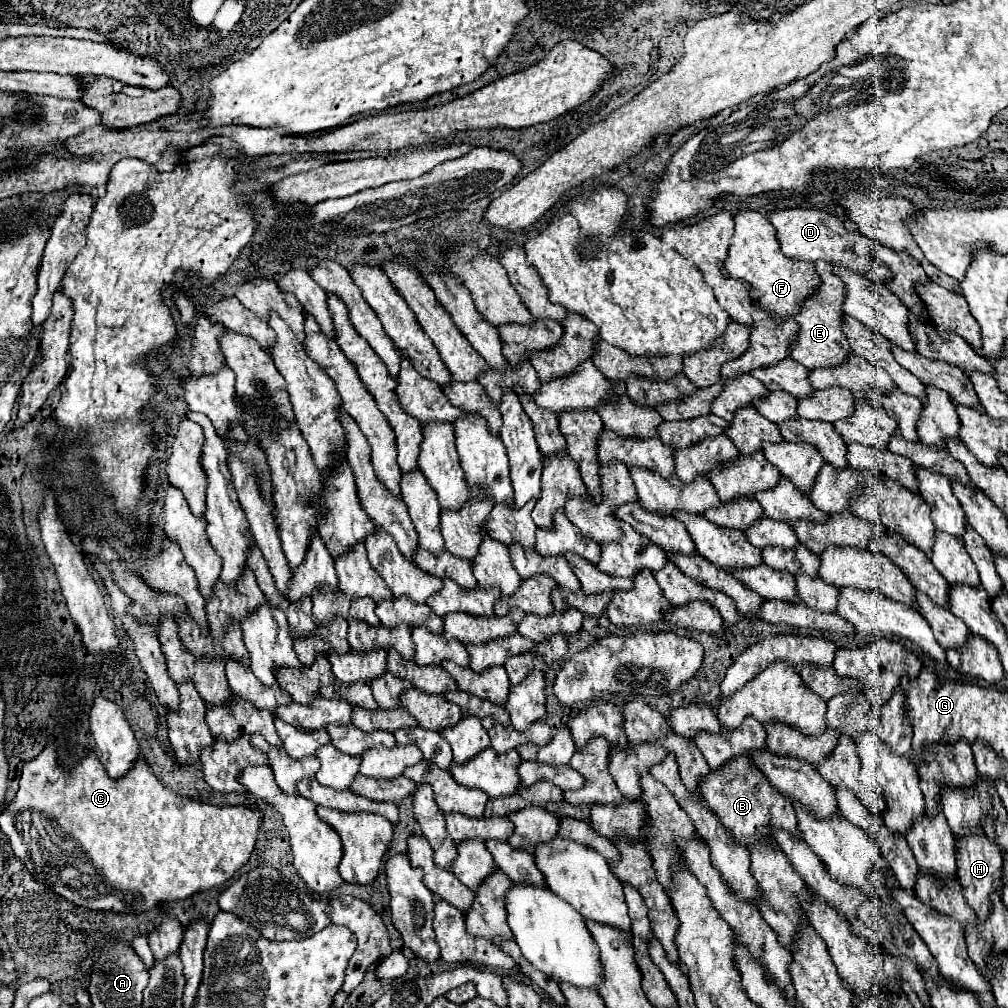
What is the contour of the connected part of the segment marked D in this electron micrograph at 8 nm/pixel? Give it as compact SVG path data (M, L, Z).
M793 207L793 209L775 209L767 213L767 219L777 229L777 239L781 243L781 251L785 257L791 259L805 259L805 261L837 261L839 265L853 269L853 271L871 271L875 267L875 259L871 255L875 241L867 235L859 235L857 231L849 231L841 219L835 215L821 211L821 209L805 209L805 207Z

